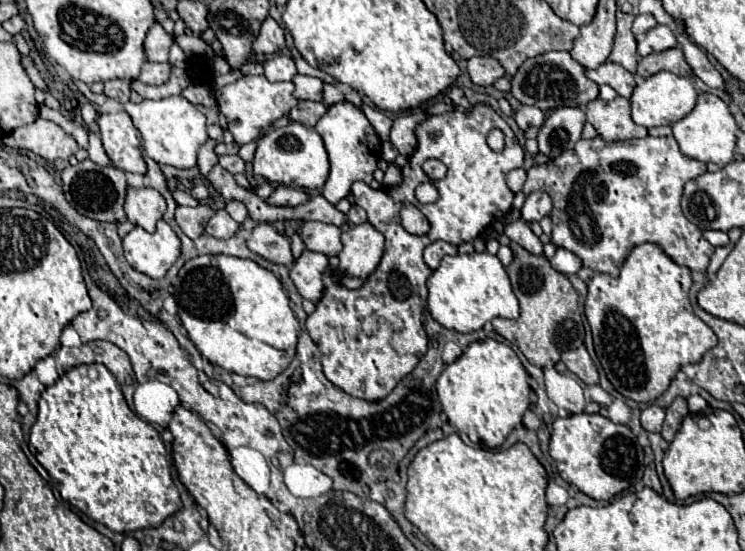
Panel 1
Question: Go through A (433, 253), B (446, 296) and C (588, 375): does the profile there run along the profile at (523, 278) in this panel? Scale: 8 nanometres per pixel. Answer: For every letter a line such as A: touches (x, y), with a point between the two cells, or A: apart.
A: apart
B: touches (515, 297)
C: touches (570, 349)

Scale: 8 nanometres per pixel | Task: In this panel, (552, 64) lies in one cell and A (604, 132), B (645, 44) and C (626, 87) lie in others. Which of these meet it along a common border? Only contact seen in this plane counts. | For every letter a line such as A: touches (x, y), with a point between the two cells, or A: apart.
A: touches (590, 101)
B: apart
C: touches (590, 79)

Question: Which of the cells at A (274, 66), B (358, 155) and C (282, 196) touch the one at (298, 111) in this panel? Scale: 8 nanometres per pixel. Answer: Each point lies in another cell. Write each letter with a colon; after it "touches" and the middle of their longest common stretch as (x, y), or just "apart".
A: apart
B: touches (321, 116)
C: apart

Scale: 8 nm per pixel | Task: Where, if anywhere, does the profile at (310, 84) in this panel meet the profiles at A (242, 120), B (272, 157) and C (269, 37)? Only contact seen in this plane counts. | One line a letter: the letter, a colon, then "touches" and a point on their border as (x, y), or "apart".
A: touches (293, 91)
B: apart
C: apart

